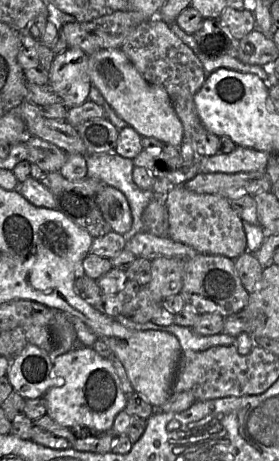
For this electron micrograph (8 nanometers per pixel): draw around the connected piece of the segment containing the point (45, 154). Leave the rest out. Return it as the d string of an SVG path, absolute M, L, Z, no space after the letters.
M28 135L24 142L28 150L28 161L37 164L47 173L59 171L68 158L66 151L39 137Z

